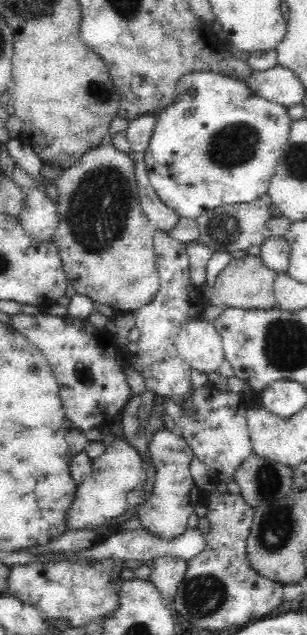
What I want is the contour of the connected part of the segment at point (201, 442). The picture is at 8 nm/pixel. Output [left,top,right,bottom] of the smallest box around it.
[163,385,253,483]

